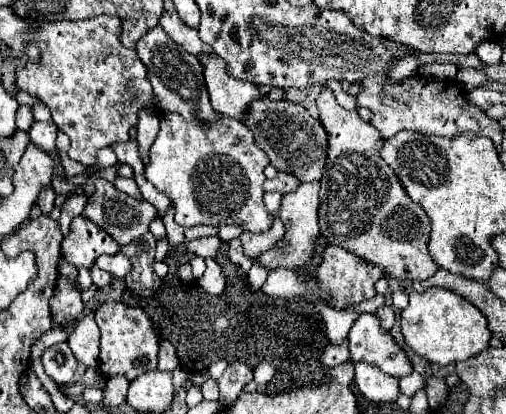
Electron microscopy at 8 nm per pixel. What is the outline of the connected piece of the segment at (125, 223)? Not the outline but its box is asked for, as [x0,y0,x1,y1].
[82,177,156,245]

